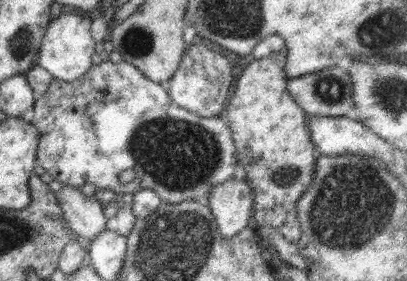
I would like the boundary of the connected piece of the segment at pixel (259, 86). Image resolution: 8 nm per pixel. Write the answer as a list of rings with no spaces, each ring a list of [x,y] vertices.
[[[287,49],[271,55],[269,59],[254,59],[237,77],[232,95],[226,101],[224,110],[217,115],[232,130],[235,146],[235,157],[240,165],[240,176],[245,179],[253,192],[253,226],[259,230],[272,227],[285,237],[296,243],[301,237],[299,220],[296,218],[296,205],[314,180],[314,167],[318,158],[318,150],[312,142],[306,111],[299,107],[287,89],[287,77],[284,71]]]

